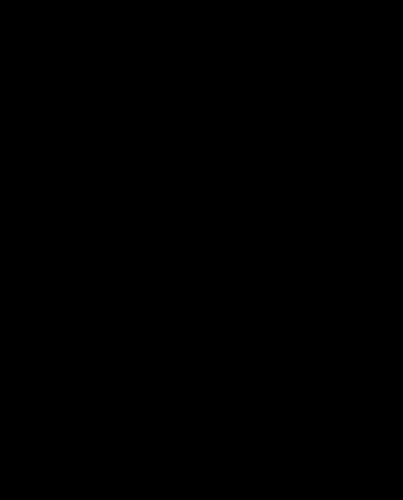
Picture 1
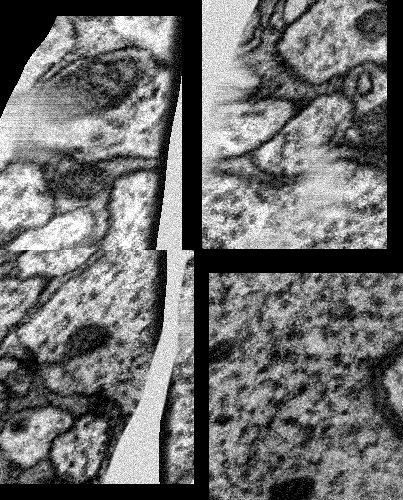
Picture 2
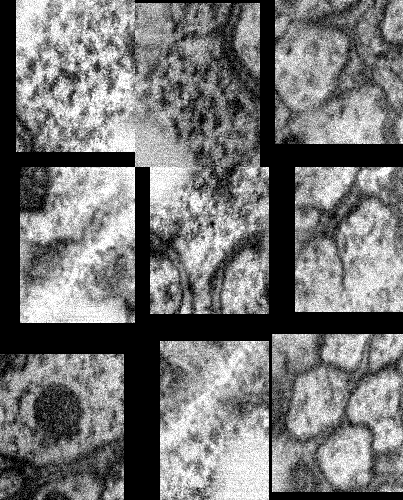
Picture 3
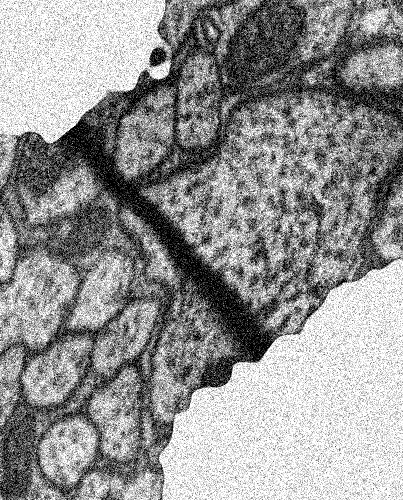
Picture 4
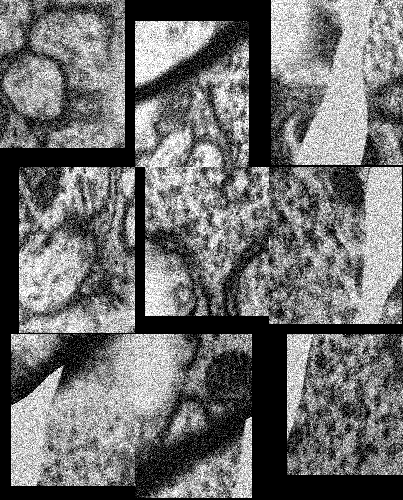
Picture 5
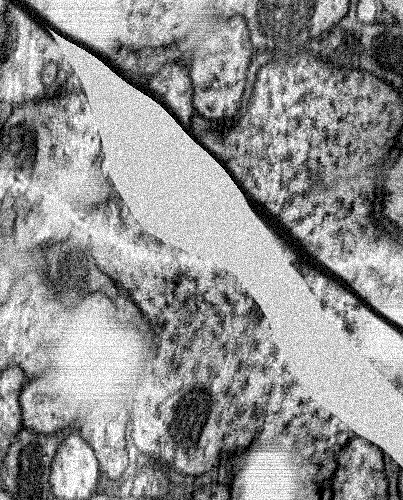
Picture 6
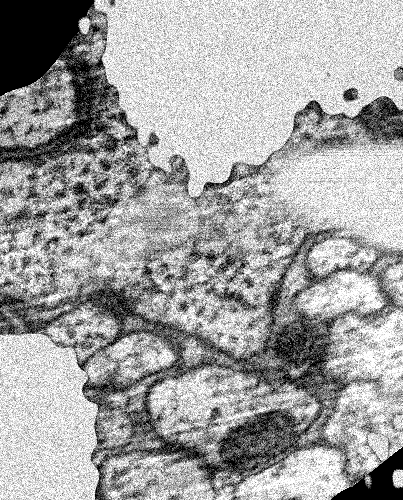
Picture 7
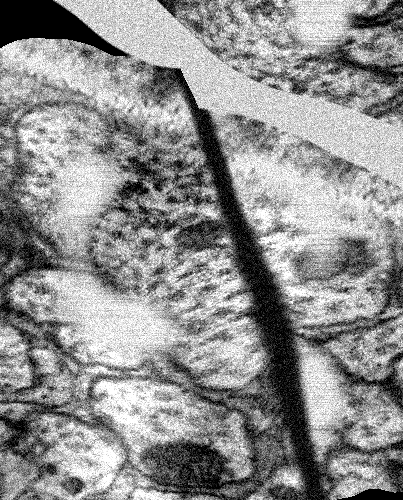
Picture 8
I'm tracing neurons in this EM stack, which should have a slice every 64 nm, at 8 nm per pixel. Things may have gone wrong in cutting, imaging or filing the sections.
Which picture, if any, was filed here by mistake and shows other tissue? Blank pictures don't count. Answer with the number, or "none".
none

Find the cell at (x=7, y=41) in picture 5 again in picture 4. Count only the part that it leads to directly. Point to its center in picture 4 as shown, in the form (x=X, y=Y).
(x=51, y=376)

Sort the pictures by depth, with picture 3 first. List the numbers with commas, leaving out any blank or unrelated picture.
3, 5, 8, 7, 6, 2, 4

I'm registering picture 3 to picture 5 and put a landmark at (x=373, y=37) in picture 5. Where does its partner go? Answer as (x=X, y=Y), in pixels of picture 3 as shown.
(x=91, y=406)

